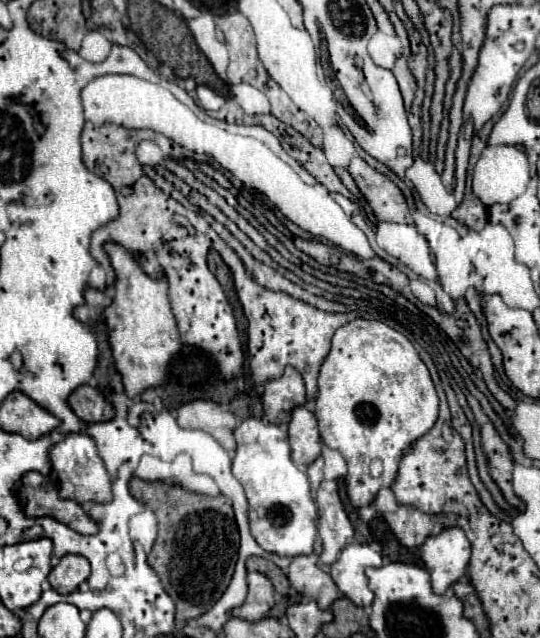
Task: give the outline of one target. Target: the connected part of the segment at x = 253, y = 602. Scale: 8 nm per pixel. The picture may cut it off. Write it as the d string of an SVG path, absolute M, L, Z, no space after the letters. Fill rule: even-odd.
M248 573L248 597L246 601L232 609L230 615L242 617L246 621L260 621L266 617L274 605L274 587L262 573Z

